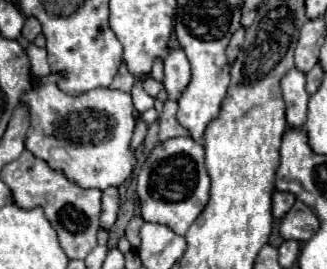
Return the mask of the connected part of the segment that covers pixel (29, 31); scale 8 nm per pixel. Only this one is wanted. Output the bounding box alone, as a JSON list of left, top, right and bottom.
[23,18,41,42]

